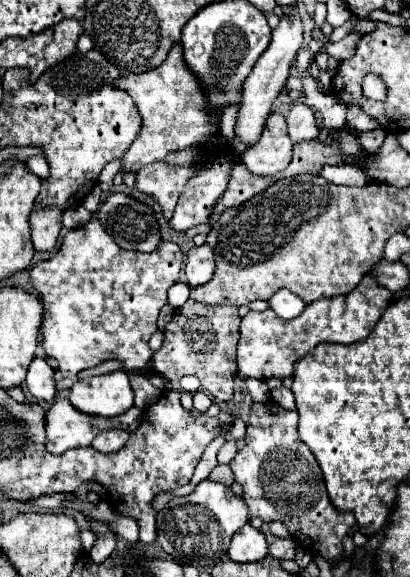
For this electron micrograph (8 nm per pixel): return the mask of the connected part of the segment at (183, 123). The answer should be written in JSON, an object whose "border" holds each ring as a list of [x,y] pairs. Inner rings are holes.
{"border":[[[179,44],[171,48],[167,60],[161,66],[143,74],[121,76],[115,80],[115,88],[125,90],[133,98],[143,120],[139,136],[121,160],[121,174],[135,174],[145,164],[165,160],[169,152],[199,146],[215,132],[215,124],[211,122],[207,102],[203,96],[203,88],[199,88],[195,76],[191,76],[191,70],[183,64],[183,50],[179,48]]]}

